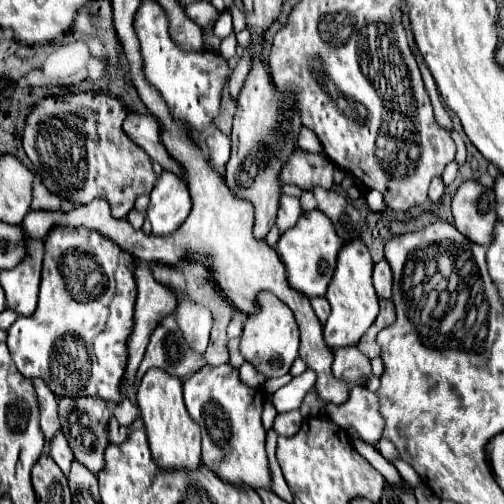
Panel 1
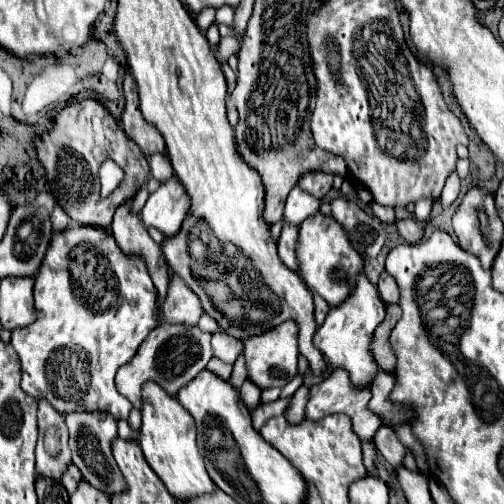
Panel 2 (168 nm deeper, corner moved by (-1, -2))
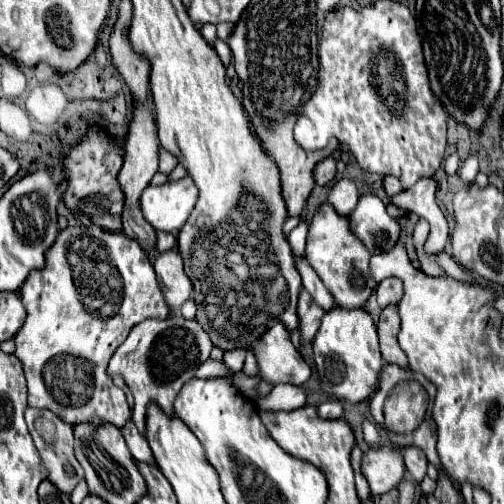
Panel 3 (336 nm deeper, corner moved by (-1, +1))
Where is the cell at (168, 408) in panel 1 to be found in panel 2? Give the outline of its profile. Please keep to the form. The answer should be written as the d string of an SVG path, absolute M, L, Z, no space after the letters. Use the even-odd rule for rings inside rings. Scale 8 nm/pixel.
M146 382L142 386L142 428L138 436L138 444L150 462L150 468L160 476L170 494L178 500L190 500L198 494L210 494L214 490L214 482L210 480L204 460L196 446L196 424L192 416L178 404L174 396L160 390L154 382Z

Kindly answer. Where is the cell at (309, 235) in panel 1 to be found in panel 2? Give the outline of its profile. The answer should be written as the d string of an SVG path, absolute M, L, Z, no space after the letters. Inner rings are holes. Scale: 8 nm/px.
M314 214L306 218L298 228L296 244L298 274L310 292L320 294L330 306L338 306L352 292L356 274L362 270L362 256L348 242L348 234L332 216Z

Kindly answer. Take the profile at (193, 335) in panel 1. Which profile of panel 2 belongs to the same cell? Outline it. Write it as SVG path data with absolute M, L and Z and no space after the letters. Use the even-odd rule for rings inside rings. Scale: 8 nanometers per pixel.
M172 276L168 298L162 306L164 320L170 324L184 324L188 328L194 328L202 314L204 310L198 296L186 286L184 280L180 280L178 276Z

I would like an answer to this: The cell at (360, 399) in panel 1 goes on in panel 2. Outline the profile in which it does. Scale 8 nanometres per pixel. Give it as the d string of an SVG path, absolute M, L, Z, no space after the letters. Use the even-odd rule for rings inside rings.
M386 424L380 426L380 430L376 430L376 438L374 444L378 448L378 452L384 456L384 460L390 466L400 466L402 464L402 456L404 456L404 446L400 444L400 440L396 438L394 430Z

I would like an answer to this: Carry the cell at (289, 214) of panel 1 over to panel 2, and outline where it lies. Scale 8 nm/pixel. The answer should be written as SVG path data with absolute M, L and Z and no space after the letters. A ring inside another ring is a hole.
M282 220L282 234L278 238L278 254L282 258L282 262L292 268L292 270L298 270L298 264L296 264L296 236L298 236L298 230L294 224Z

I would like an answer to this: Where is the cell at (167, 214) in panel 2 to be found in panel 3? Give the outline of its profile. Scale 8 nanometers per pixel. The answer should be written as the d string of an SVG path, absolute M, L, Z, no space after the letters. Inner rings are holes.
M190 177L168 181L160 187L148 187L142 193L140 207L146 221L156 231L178 233L192 213L198 199L198 189Z

